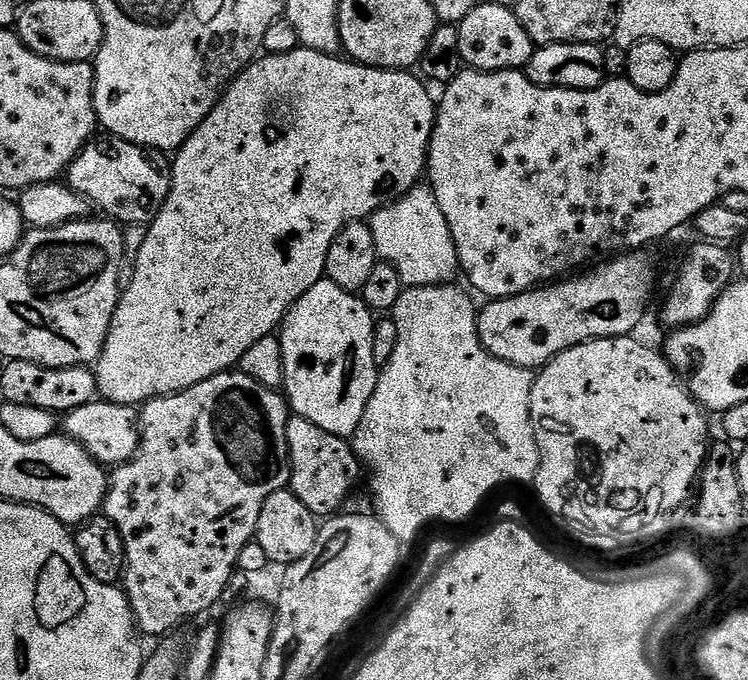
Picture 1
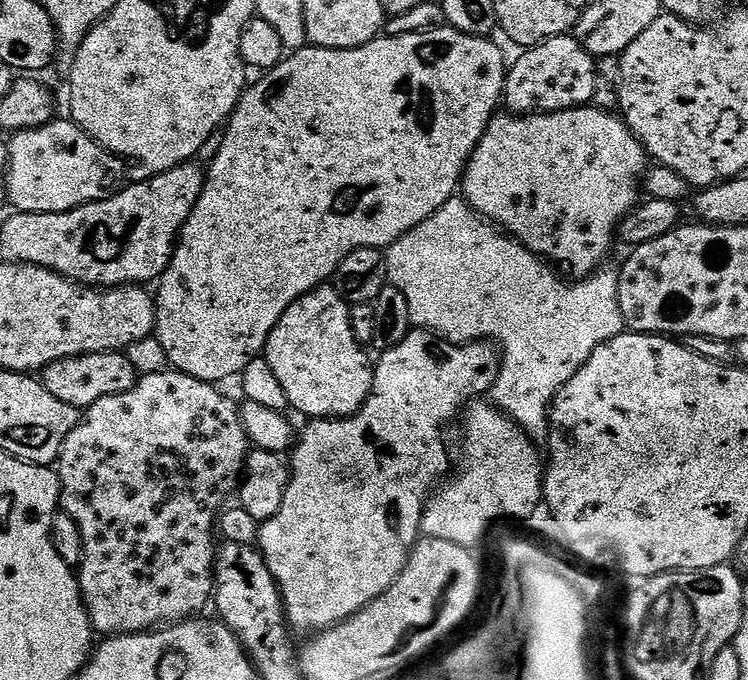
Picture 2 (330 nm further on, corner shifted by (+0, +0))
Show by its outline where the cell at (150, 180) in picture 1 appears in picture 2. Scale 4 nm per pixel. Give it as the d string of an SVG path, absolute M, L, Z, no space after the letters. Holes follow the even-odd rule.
M53 119L51 124L44 124L41 128L27 128L25 132L15 133L8 140L7 203L13 204L16 212L69 212L81 208L84 204L111 200L125 187L125 161L107 152L97 140L91 140L71 119L60 119Z

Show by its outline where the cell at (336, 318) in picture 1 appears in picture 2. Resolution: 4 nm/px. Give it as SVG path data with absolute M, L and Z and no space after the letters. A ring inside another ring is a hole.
M321 286L295 300L286 314L282 314L266 342L262 359L278 378L282 390L286 390L289 409L297 408L302 415L308 416L304 418L335 420L341 416L355 416L370 394L373 365L370 360L368 364L364 352L367 351L354 338L351 307L338 295L335 287Z

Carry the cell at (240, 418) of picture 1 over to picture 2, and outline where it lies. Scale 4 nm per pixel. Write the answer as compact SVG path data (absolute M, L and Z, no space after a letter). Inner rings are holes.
M167 370L168 372L152 372L149 376L141 375L136 381L136 385L130 390L126 390L126 394L114 394L110 398L102 398L98 402L91 404L88 409L83 413L82 419L78 426L74 426L74 430L70 430L70 434L66 438L66 442L62 442L62 450L60 451L60 459L58 461L58 471L60 474L60 508L63 515L69 516L70 519L78 526L80 536L84 539L84 552L80 559L80 567L78 569L78 579L80 582L80 597L84 599L84 609L88 611L88 617L92 623L93 629L97 633L101 632L101 637L107 638L110 636L125 636L131 632L151 632L161 626L169 624L178 624L181 620L187 620L195 617L204 607L209 607L210 601L214 596L213 585L213 561L217 556L217 549L212 548L212 532L214 536L214 525L218 520L218 513L221 511L220 503L227 498L228 495L237 491L238 485L241 483L244 474L244 465L248 459L250 445L244 427L240 422L240 410L237 401L232 401L230 397L223 396L219 392L215 383L207 380L199 380L193 376L187 376L184 372L177 372L175 370Z

